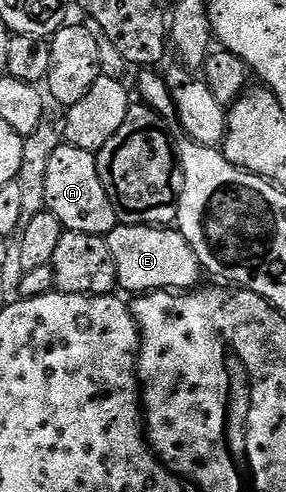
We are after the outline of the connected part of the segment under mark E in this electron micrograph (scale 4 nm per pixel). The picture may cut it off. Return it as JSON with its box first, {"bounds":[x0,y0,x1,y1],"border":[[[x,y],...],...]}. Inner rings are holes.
{"bounds":[108,223,204,295],"border":[[[120,223],[108,235],[108,240],[112,247],[112,259],[116,259],[118,284],[123,290],[126,288],[130,295],[190,291],[199,284],[198,276],[203,276],[204,270],[198,264],[192,247],[177,228]]]}

